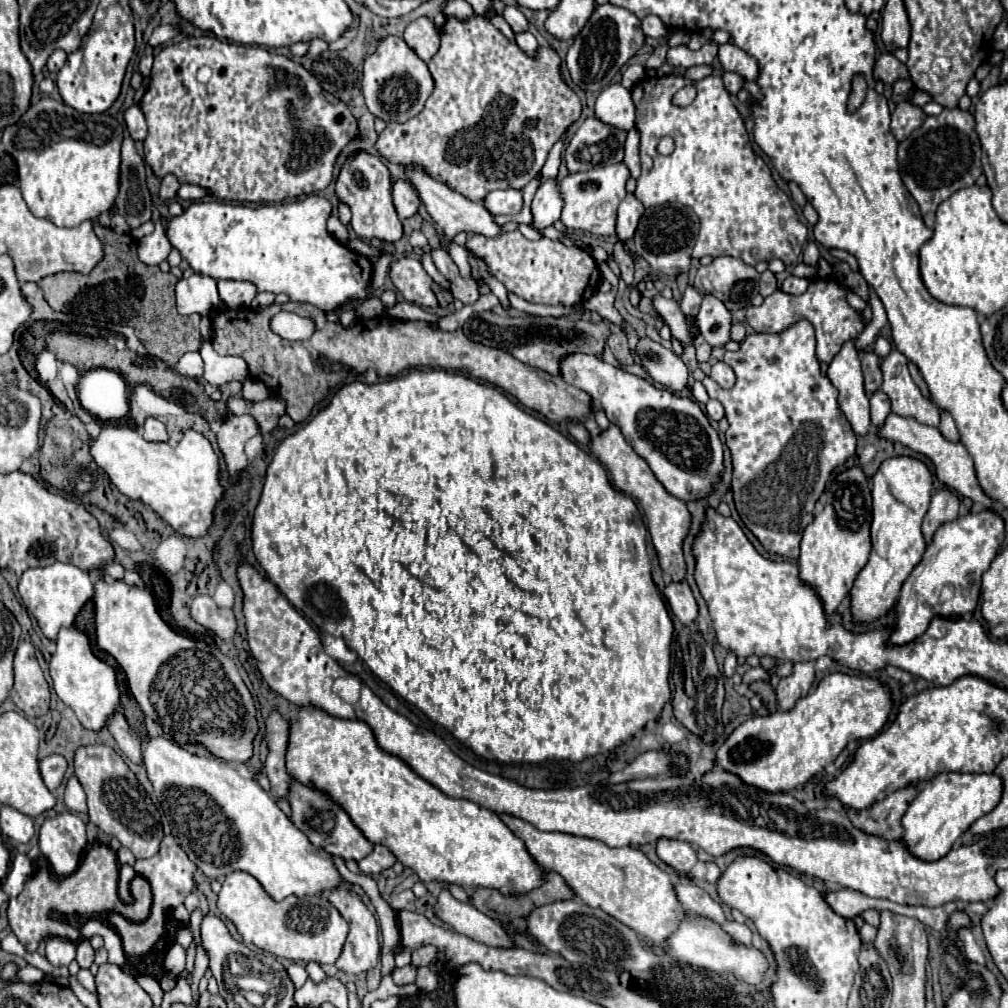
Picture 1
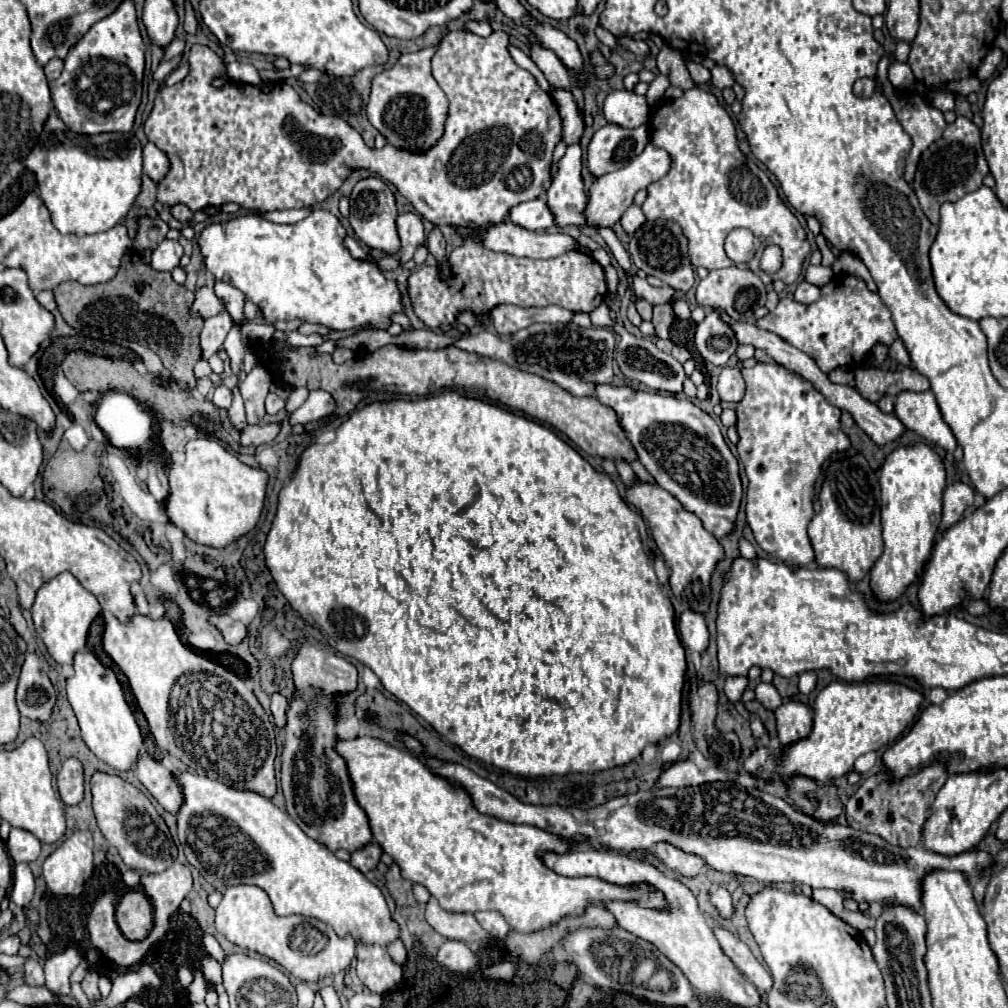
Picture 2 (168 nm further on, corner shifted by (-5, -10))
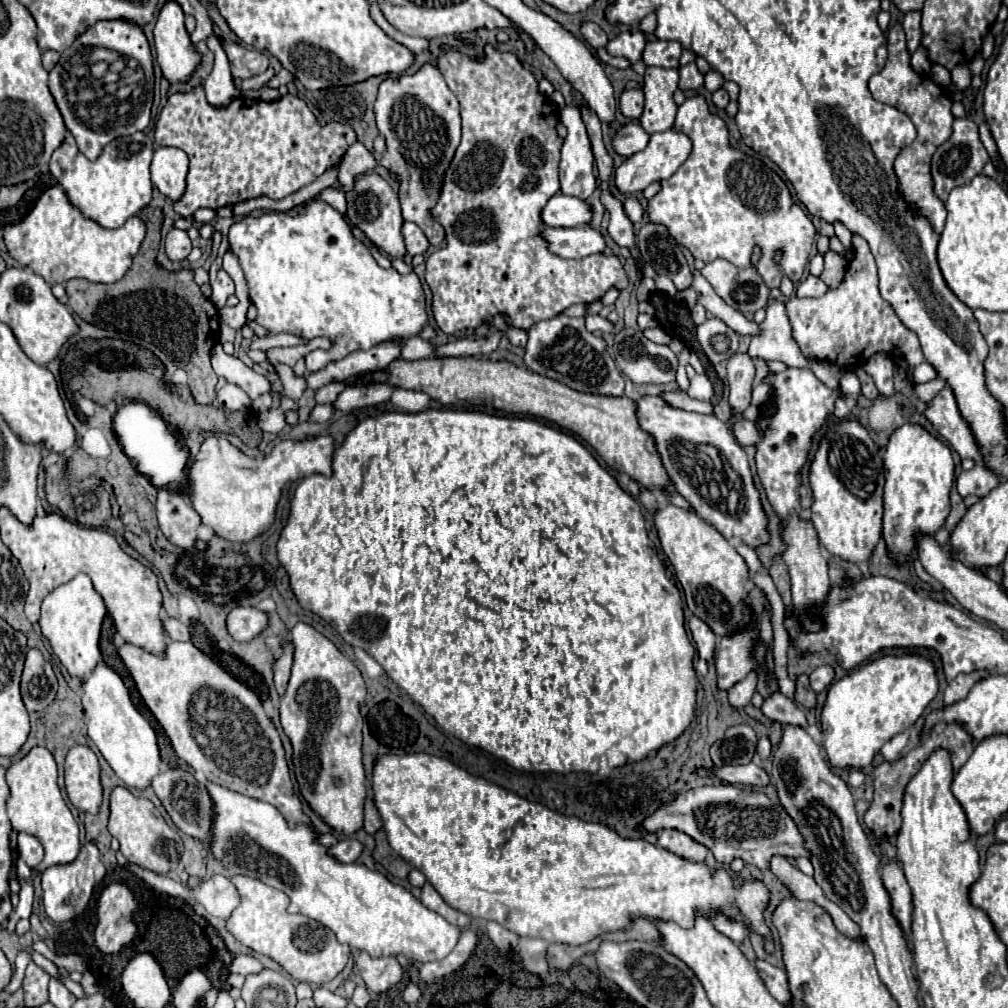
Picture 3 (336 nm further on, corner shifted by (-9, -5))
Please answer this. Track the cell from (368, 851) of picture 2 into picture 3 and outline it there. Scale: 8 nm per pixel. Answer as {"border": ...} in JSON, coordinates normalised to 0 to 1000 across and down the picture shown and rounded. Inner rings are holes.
{"border":[[[343,831],[343,833],[337,833],[333,839],[329,839],[327,847],[331,851],[335,851],[337,855],[353,855],[357,851],[359,843],[361,843],[361,839],[355,833]]]}

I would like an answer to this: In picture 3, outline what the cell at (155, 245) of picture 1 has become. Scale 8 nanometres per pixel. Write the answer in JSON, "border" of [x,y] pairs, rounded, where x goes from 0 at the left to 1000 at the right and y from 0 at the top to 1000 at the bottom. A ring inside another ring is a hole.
{"border":[[[171,226],[165,234],[165,254],[169,258],[183,258],[190,248],[188,236],[183,228],[175,228]]]}

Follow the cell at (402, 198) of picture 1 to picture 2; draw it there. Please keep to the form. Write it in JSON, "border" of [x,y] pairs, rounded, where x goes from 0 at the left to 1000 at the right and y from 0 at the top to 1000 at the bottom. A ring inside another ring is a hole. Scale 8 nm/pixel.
{"border":[[[411,211],[395,213],[393,224],[397,239],[399,239],[399,251],[397,251],[397,263],[399,264],[409,257],[409,253],[413,251],[415,245],[421,243],[423,233],[421,233],[421,225],[419,225],[417,215]]]}

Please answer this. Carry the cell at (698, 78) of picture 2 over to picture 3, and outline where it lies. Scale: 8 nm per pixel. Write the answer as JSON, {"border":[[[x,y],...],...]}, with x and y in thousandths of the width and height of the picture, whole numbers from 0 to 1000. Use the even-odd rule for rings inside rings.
{"border":[[[688,62],[675,67],[675,87],[677,89],[690,89],[698,83],[698,73],[690,67]]]}

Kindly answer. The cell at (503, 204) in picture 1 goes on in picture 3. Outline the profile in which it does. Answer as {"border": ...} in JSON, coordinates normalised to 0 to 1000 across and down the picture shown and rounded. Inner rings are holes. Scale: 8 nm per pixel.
{"border":[[[552,190],[538,206],[536,216],[542,224],[579,224],[585,220],[585,206],[579,198]]]}

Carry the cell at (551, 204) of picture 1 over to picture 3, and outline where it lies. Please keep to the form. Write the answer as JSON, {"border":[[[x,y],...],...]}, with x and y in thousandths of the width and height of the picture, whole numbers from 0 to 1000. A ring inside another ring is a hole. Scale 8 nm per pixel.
{"border":[[[558,107],[556,119],[563,127],[556,155],[556,187],[562,194],[581,198],[591,188],[587,143],[573,107]]]}

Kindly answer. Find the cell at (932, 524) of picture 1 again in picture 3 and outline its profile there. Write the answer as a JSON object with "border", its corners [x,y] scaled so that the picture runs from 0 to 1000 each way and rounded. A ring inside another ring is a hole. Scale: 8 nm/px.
{"border":[[[968,460],[964,466],[956,466],[948,474],[948,486],[954,494],[958,492],[976,494],[988,480],[990,480],[990,472],[974,460]]]}

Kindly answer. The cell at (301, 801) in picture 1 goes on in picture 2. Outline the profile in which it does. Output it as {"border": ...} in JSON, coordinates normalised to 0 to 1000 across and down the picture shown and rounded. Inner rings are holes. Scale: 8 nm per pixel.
{"border":[[[302,638],[290,656],[292,689],[286,697],[280,745],[280,785],[286,809],[298,822],[321,836],[327,844],[357,842],[369,834],[369,824],[361,803],[355,799],[339,749],[333,747],[333,689],[353,686],[355,668],[349,658],[331,646]]]}

